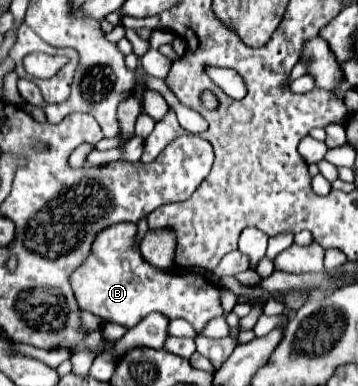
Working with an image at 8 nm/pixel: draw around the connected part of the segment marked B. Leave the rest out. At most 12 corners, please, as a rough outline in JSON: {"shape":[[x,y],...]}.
{"shape":[[138,227],[98,233],[70,277],[82,311],[134,327],[148,313],[200,333],[224,313],[200,273],[154,269]]}

